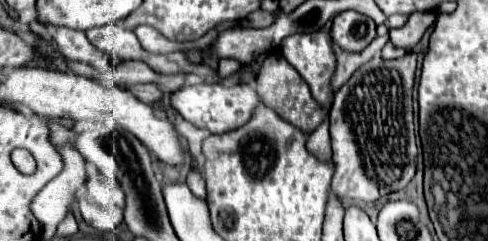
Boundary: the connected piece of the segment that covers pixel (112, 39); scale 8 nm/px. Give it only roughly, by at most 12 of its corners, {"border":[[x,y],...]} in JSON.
{"border":[[116,24],[88,30],[86,38],[100,52],[132,60],[136,34]]}

